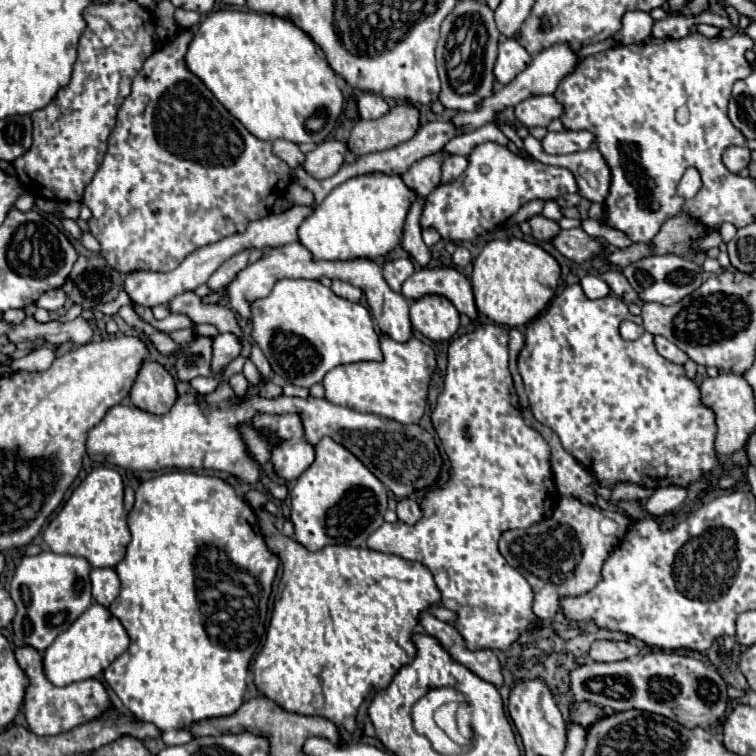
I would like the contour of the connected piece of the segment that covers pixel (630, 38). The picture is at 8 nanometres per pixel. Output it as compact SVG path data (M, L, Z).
M628 11L622 17L622 29L614 35L616 43L642 43L650 29L654 25L654 19L644 11Z

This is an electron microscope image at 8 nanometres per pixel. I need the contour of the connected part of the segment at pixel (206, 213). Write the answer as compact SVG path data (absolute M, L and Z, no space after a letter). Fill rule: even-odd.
M180 31L170 43L166 43L162 49L158 49L156 53L152 53L146 61L144 61L144 67L140 69L140 73L134 77L134 83L132 83L132 93L124 99L120 111L128 111L126 113L126 119L116 123L112 135L110 135L110 141L108 141L108 151L106 151L106 157L100 165L100 169L96 171L96 175L92 177L92 181L86 185L84 189L84 199L82 203L92 211L92 217L88 219L88 227L90 227L90 233L98 239L100 243L100 255L106 259L106 263L116 269L116 271L122 271L122 273L132 273L132 271L172 271L176 269L190 253L194 253L196 249L200 247L206 247L206 245L212 245L216 241L222 241L230 235L236 235L240 231L246 231L246 227L260 219L260 211L262 211L262 217L268 215L272 211L272 205L276 201L276 195L282 193L282 187L288 187L292 183L292 177L290 177L290 167L274 155L272 151L272 143L270 141L262 141L258 137L254 137L236 117L232 119L232 115L224 109L224 105L206 89L206 85L196 77L192 75L188 69L186 69L186 63L184 63L184 55L186 55L186 49L188 49L188 43L192 39L192 33L190 31Z

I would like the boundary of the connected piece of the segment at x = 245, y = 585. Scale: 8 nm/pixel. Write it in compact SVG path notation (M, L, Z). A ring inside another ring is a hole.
M170 471L156 475L148 481L142 481L136 489L136 503L128 515L128 525L132 533L132 541L128 545L126 557L116 565L116 573L122 581L120 595L116 601L108 607L114 617L120 619L124 629L130 637L130 647L116 659L112 665L104 671L106 683L116 691L116 695L122 699L122 703L132 711L132 715L140 717L142 721L152 721L154 725L160 725L164 729L162 741L166 745L184 745L192 739L190 733L184 733L180 725L188 725L188 721L202 721L204 717L220 717L220 715L232 715L244 701L246 693L246 677L248 677L248 665L252 655L256 653L264 633L266 633L266 613L268 613L268 597L272 591L272 581L278 571L278 557L268 549L264 543L264 537L260 535L258 519L252 511L252 507L236 495L232 485L228 485L220 477L206 477L196 473L184 473L184 471Z

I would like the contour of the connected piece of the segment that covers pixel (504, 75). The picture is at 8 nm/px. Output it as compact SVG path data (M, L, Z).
M502 39L498 45L498 59L494 65L494 77L498 83L510 83L520 71L524 71L530 63L528 51L514 39Z

